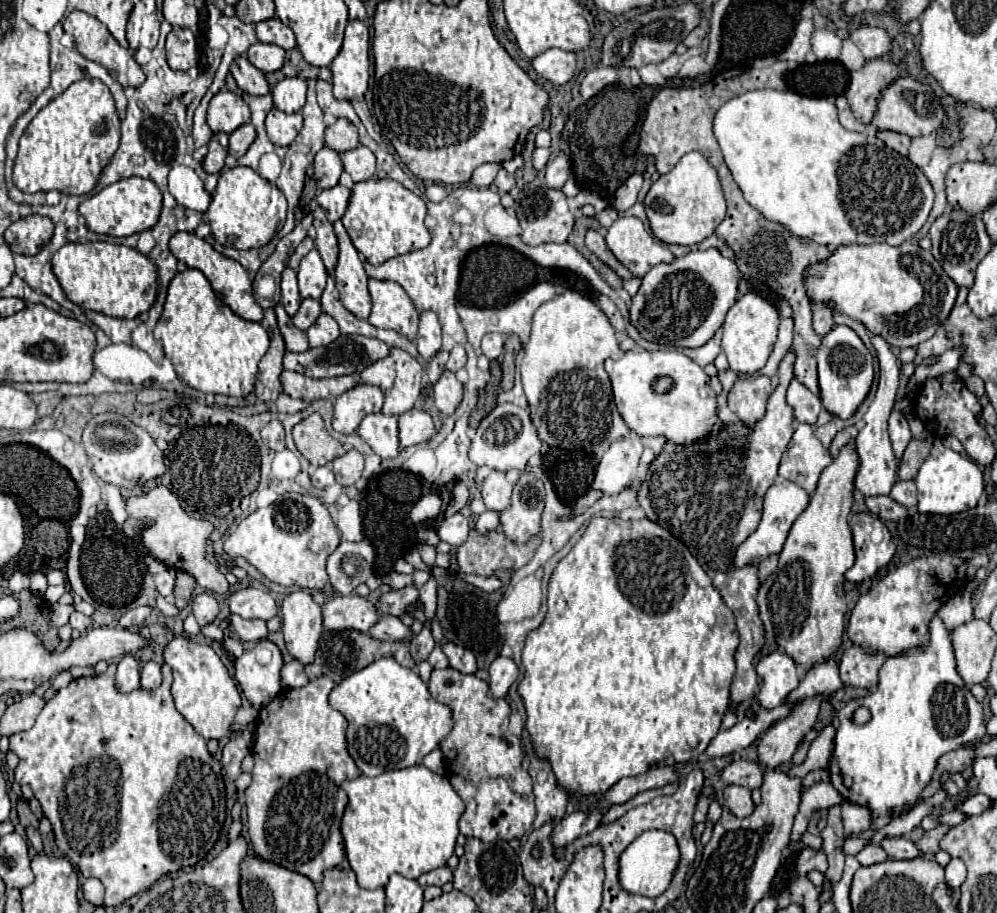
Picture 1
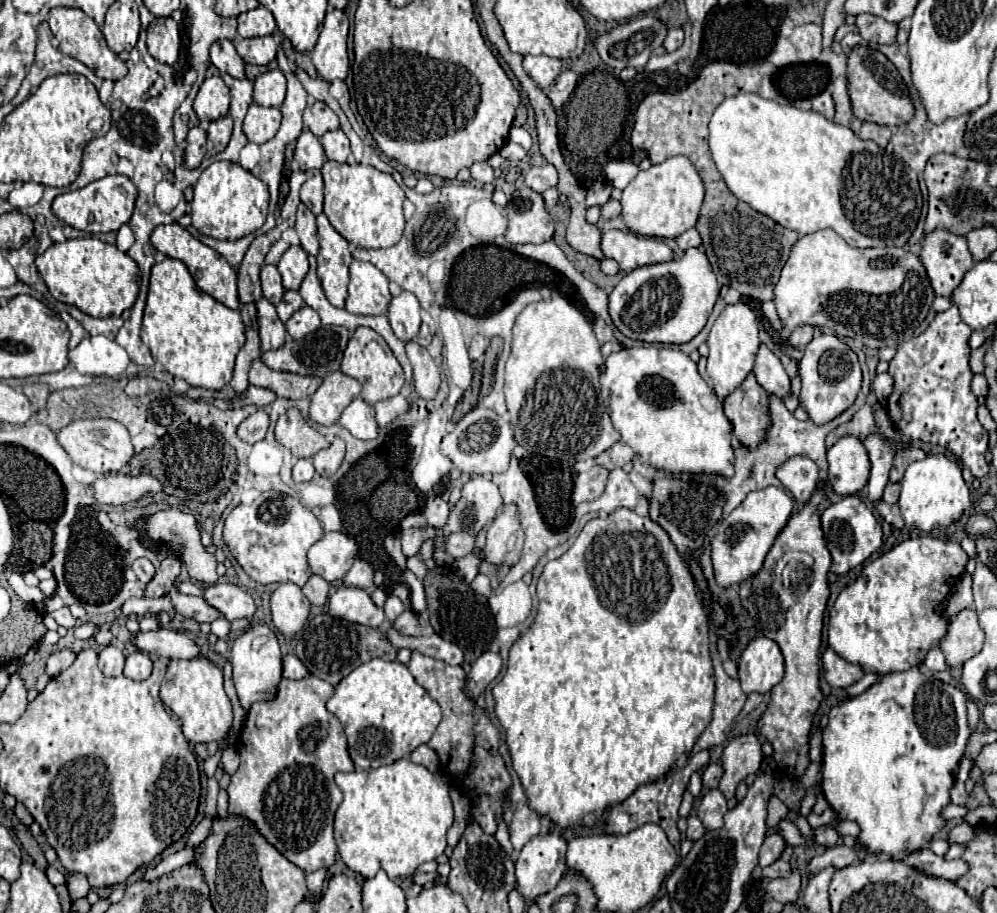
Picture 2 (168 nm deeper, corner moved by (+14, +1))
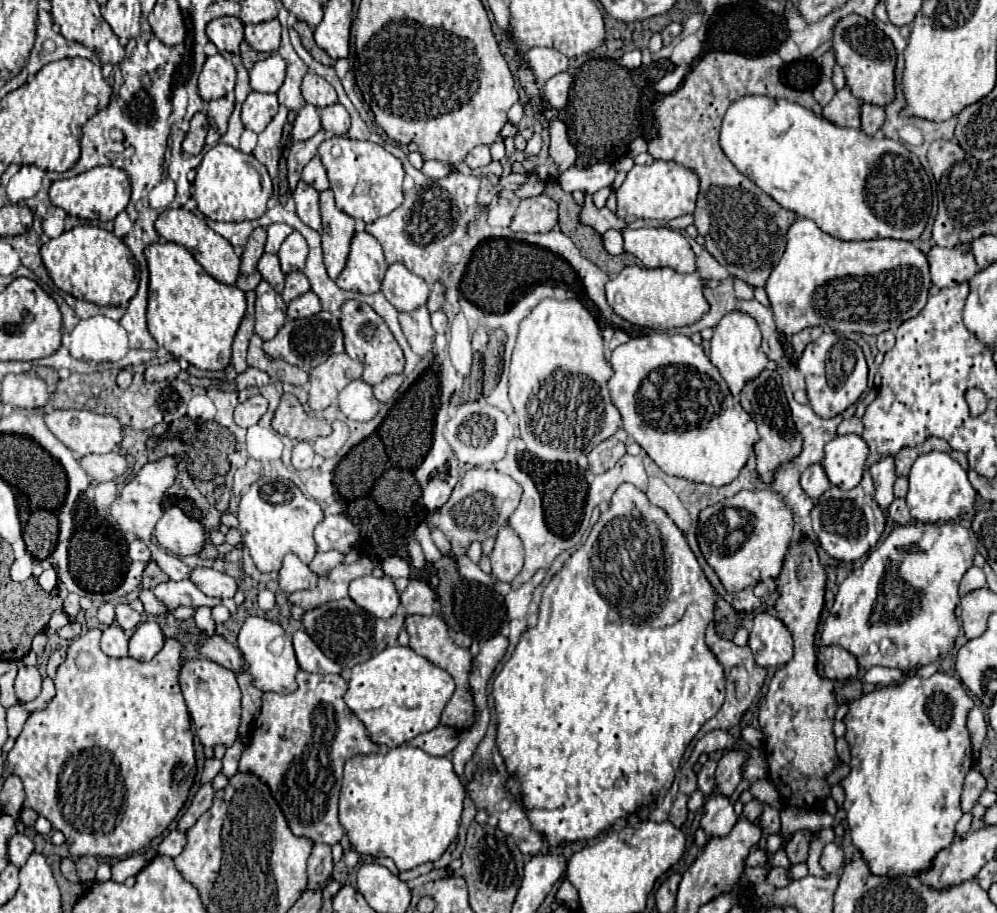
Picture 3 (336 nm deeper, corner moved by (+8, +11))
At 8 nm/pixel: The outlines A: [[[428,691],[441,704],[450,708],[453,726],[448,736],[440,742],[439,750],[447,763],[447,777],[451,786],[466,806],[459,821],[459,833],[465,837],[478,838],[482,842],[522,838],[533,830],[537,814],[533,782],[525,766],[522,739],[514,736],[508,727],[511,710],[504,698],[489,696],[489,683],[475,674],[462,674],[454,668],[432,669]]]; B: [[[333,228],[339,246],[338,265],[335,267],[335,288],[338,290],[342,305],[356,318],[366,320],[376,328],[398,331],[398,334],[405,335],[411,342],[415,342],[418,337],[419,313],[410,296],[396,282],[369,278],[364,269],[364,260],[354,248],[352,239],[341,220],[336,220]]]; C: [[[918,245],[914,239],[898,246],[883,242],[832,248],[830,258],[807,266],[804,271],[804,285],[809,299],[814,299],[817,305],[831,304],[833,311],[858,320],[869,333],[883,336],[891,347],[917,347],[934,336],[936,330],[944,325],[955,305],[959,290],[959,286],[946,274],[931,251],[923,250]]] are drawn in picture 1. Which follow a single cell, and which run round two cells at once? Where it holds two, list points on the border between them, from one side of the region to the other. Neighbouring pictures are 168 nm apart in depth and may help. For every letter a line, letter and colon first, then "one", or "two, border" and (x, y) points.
A: one
B: two, border (369, 278), (367, 280), (367, 287), (370, 296), (370, 312), (367, 320)
C: one

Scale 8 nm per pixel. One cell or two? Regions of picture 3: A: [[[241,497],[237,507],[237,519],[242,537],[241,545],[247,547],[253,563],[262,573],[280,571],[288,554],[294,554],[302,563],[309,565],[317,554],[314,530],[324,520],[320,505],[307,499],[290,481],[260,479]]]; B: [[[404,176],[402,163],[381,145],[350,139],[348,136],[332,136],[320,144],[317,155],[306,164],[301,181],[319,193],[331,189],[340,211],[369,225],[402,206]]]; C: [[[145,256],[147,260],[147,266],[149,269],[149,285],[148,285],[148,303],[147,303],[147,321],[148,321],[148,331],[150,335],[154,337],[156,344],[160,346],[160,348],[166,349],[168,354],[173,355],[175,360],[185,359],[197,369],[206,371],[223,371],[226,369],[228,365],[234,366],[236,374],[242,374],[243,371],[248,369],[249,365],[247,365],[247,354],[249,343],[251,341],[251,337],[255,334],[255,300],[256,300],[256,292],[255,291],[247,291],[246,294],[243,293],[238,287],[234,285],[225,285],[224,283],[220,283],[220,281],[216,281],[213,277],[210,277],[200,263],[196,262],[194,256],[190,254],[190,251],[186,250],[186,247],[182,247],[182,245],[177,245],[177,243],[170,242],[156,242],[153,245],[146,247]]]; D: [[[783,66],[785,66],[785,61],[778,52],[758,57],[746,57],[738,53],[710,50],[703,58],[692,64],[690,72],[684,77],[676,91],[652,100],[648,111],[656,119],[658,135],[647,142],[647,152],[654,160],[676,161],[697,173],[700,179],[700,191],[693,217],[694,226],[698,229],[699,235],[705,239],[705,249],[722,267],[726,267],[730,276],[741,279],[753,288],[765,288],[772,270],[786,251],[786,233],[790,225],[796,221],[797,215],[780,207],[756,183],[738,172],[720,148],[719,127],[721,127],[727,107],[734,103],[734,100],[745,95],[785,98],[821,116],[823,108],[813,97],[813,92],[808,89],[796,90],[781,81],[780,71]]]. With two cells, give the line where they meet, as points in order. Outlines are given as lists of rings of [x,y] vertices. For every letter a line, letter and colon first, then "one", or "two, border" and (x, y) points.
A: one
B: two, border (318, 154), (318, 158), (326, 172), (329, 188)
C: two, border (245, 294), (245, 313), (232, 341), (230, 351), (231, 364)
D: one

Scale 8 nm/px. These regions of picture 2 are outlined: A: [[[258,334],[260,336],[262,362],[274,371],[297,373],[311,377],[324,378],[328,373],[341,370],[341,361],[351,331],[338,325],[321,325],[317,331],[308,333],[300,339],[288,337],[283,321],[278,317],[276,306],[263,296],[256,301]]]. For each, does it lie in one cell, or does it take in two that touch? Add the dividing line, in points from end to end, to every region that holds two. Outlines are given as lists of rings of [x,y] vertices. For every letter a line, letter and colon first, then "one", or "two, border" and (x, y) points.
A: two, border (287, 336), (277, 348), (261, 352)

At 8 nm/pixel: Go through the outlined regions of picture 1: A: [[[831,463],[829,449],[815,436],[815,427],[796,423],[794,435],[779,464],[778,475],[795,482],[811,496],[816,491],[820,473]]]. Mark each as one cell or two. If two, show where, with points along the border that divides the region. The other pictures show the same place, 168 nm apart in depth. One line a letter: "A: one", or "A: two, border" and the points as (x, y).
A: one

